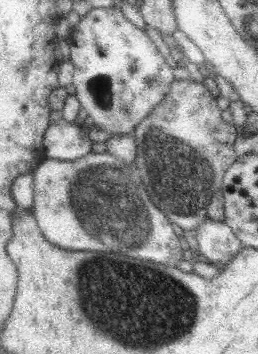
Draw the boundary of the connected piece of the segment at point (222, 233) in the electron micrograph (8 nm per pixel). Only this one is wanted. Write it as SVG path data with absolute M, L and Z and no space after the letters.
M206 218L194 229L199 258L221 266L232 259L242 248L240 240L223 221Z

